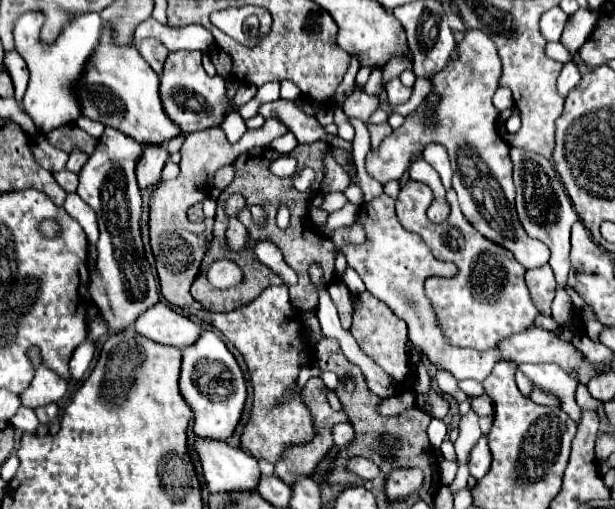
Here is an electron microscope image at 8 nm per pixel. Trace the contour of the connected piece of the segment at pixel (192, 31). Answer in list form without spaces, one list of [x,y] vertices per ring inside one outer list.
[[[153,17],[138,25],[135,30],[135,43],[147,37],[161,41],[169,51],[179,51],[179,49],[209,51],[213,47],[211,35],[201,25],[187,25],[187,27],[173,29],[173,27],[165,27],[157,23]]]

